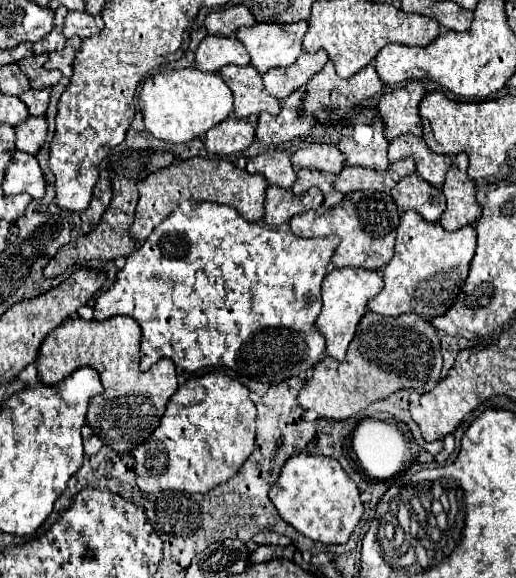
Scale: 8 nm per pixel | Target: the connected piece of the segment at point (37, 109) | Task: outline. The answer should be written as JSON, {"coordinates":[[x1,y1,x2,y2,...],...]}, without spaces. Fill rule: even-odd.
{"coordinates":[[45,87,45,89,29,89,19,99,27,105,27,109,29,109,31,115,45,115,47,105,49,105,49,95,51,95,51,87]]}

